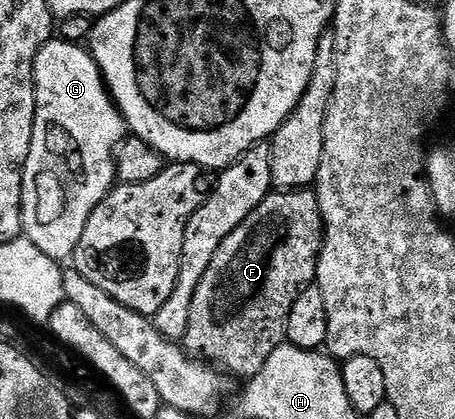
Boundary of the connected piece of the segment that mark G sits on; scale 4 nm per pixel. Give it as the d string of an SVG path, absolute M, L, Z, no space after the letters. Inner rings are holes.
M59 40L47 42L34 60L34 80L36 115L30 156L26 156L24 165L20 221L23 233L42 253L55 260L68 260L75 254L78 240L82 240L80 226L86 228L87 224L84 214L92 214L92 209L110 193L117 181L114 151L126 137L126 123L104 85L98 64L85 47L83 50L72 42ZM64 182L68 182L68 206L64 206Z

